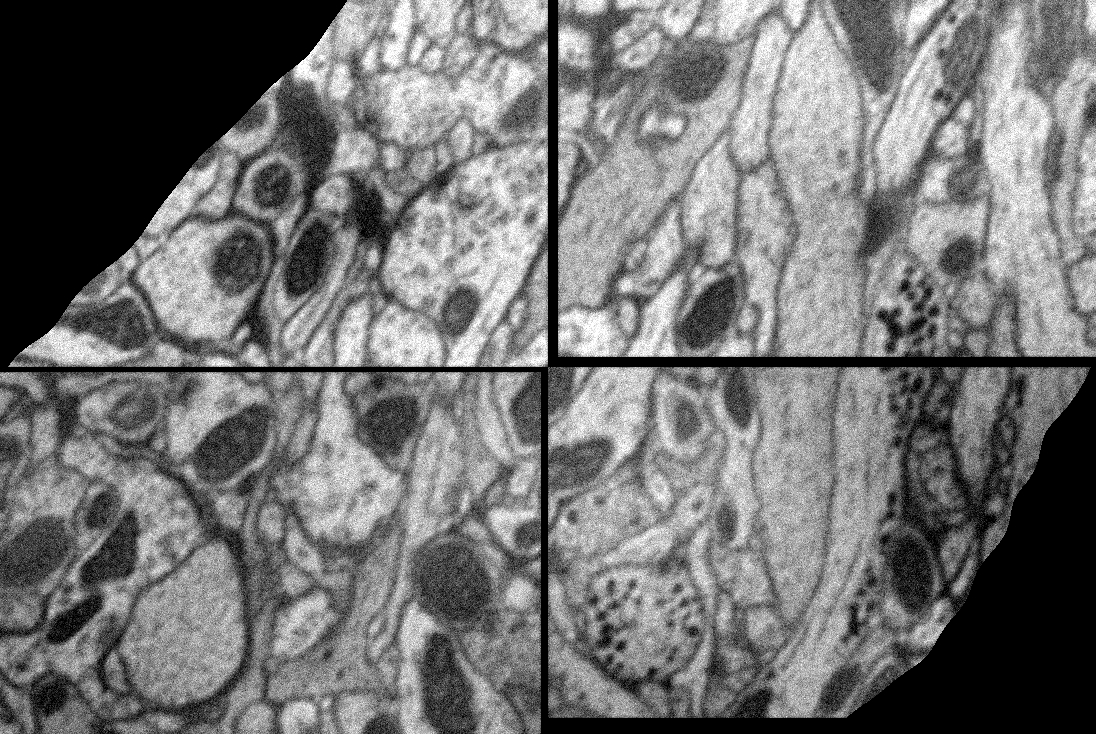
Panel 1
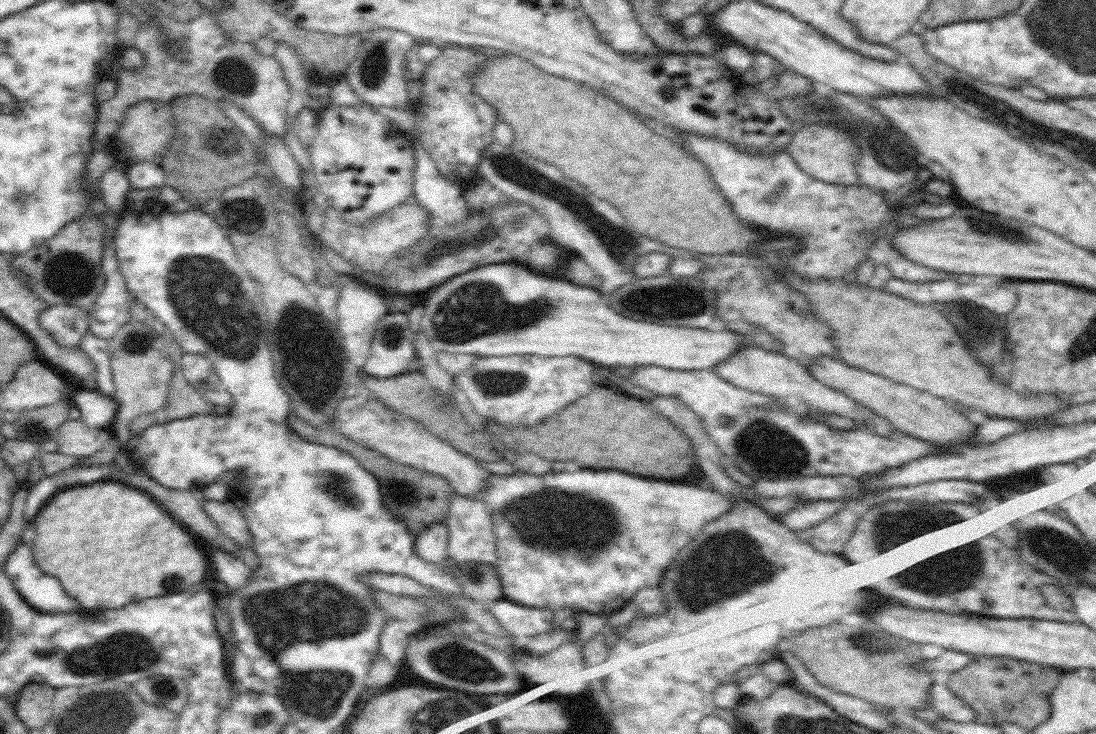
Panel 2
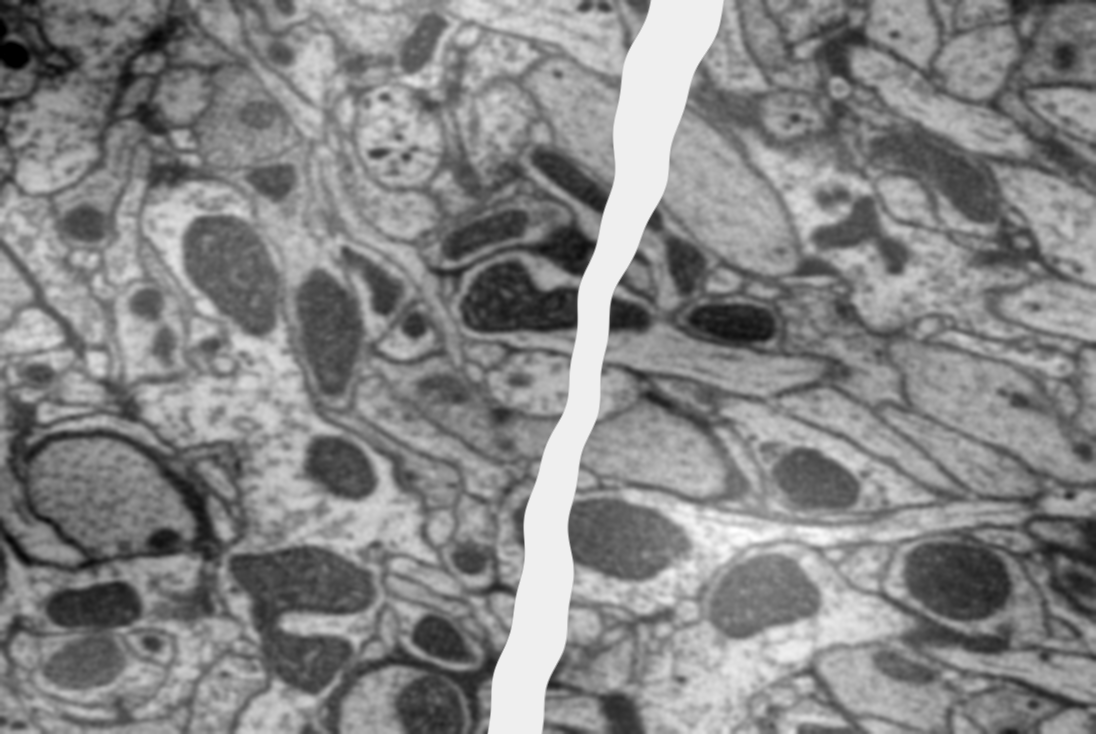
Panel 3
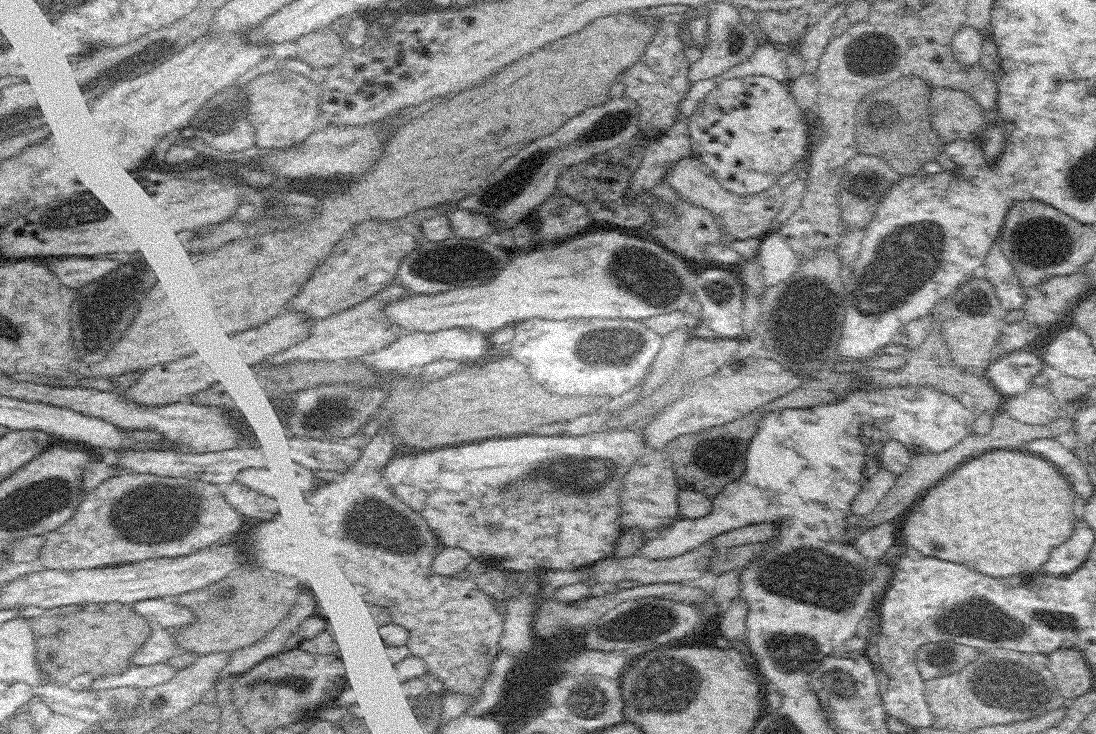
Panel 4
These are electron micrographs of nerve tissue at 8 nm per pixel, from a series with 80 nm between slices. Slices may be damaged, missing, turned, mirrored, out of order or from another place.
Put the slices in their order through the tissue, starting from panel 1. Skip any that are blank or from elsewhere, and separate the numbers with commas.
1, 4, 2, 3

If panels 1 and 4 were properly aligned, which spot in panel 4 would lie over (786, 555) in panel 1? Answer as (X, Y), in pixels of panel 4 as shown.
(619, 50)

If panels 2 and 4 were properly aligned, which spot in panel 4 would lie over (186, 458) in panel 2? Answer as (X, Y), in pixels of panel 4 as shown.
(923, 425)

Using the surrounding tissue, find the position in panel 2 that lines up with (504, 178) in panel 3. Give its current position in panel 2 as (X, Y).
(473, 192)

